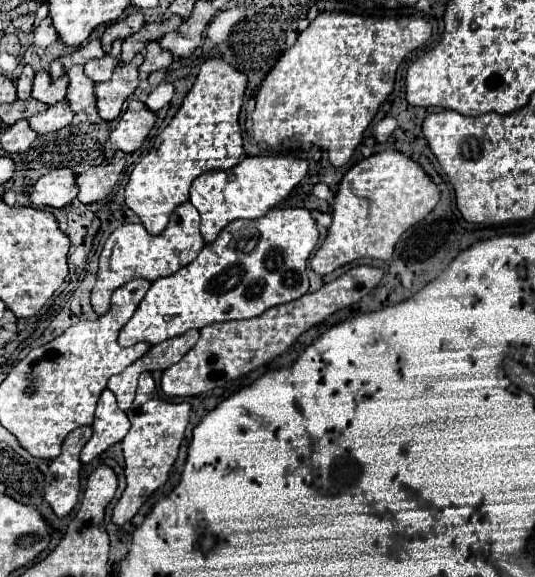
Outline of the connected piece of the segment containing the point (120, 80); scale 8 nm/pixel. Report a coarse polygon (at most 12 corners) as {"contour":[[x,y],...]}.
{"contour":[[143,55],[95,85],[97,109],[113,121],[139,85]]}

